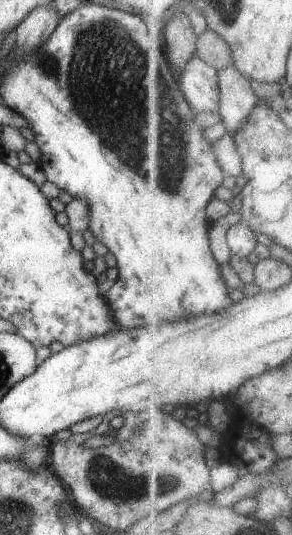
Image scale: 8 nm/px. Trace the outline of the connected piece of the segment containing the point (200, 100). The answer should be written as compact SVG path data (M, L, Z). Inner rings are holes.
M195 53L189 67L181 73L181 84L197 113L221 112L220 71L199 53Z

